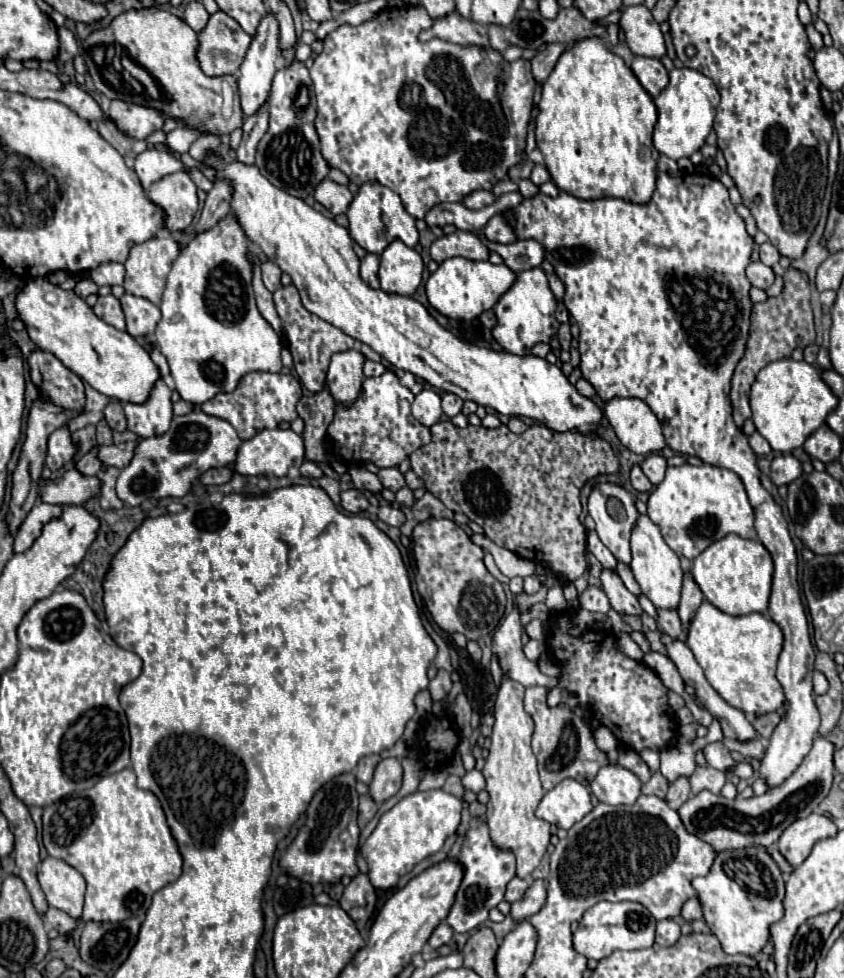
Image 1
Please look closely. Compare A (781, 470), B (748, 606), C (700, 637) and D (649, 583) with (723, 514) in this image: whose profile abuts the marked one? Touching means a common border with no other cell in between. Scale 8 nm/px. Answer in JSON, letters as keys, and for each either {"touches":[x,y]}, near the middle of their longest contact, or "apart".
{"A":"apart","B":{"touches":[723,537]},"C":"apart","D":{"touches":[662,535]}}

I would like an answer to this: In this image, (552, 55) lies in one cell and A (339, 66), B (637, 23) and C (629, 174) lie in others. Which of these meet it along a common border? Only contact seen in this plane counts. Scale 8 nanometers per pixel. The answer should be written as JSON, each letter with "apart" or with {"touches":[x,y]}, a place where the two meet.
{"A":{"touches":[532,72]},"B":"apart","C":{"touches":[554,64]}}

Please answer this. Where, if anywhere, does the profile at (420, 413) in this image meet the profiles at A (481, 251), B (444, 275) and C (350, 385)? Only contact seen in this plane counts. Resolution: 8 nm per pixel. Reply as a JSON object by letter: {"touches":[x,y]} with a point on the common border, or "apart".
{"A":"apart","B":"apart","C":"apart"}

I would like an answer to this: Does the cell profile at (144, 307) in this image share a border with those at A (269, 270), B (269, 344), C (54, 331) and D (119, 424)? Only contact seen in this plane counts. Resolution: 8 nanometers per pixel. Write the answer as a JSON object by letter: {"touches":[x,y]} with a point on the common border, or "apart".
{"A":"apart","B":{"touches":[158,321]},"C":{"touches":[132,335]},"D":"apart"}

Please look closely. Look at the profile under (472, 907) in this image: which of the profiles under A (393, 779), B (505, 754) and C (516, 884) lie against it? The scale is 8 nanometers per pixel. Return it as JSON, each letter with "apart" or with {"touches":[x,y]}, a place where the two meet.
{"A":"apart","B":{"touches":[501,849]},"C":{"touches":[506,886]}}

